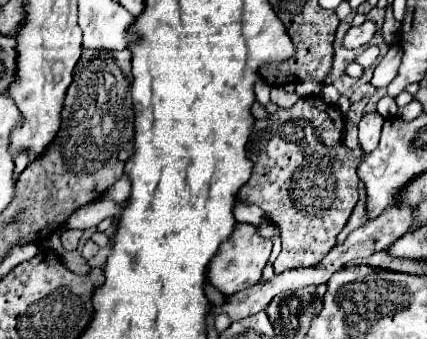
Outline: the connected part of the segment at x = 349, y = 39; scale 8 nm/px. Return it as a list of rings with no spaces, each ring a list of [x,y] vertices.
[[[368,20],[362,26],[352,26],[346,32],[346,36],[342,40],[342,46],[344,48],[350,48],[350,50],[356,50],[356,48],[368,44],[372,40],[374,32],[376,32],[376,24],[374,22],[368,22]]]

